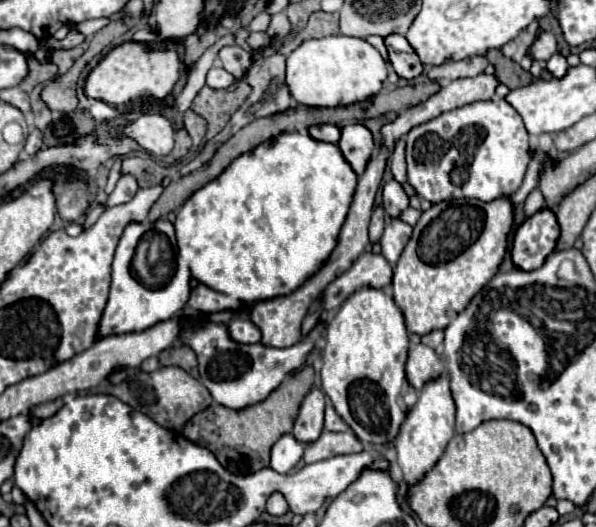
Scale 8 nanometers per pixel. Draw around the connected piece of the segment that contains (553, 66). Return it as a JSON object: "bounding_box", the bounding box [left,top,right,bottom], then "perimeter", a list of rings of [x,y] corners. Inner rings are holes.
{"bounding_box":[546,53,568,77],"perimeter":[[[554,53],[554,55],[548,59],[546,67],[548,67],[548,71],[550,71],[554,77],[562,77],[562,75],[566,73],[566,69],[568,69],[568,63],[566,63],[566,57],[564,57],[564,55]]]}

